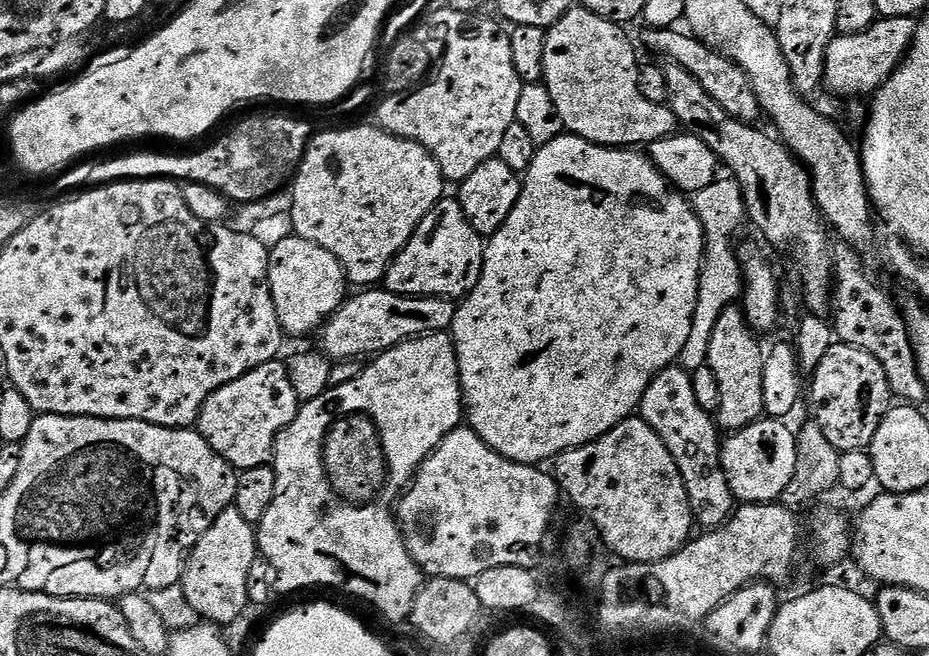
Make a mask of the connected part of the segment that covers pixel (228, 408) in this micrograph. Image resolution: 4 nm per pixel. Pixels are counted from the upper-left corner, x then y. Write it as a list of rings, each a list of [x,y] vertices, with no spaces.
[[[277,358],[222,386],[200,411],[198,431],[225,462],[237,470],[272,464],[276,439],[294,422],[301,400],[290,386],[287,363]]]

